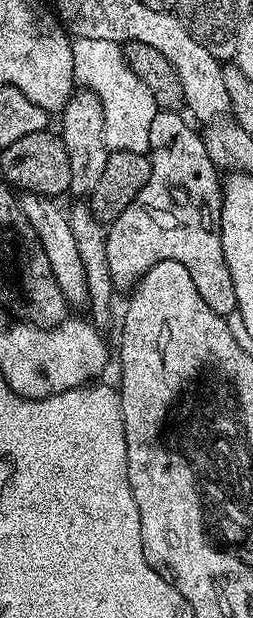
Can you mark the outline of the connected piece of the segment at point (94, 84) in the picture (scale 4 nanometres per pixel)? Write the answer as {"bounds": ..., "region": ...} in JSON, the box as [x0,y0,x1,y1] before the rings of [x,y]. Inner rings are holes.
{"bounds":[71,37,157,153],"region":[[[76,37],[71,42],[71,50],[76,82],[101,99],[101,111],[105,111],[105,143],[108,150],[147,153],[151,148],[149,127],[157,112],[155,96],[149,87],[145,87],[145,83],[141,83],[141,79],[137,79],[133,67],[129,67],[123,45],[109,39]]]}

